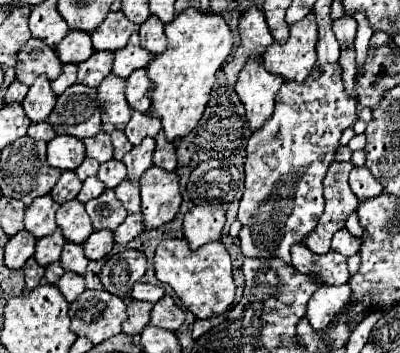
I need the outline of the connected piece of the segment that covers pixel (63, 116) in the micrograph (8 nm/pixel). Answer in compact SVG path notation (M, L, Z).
M73 84L65 90L47 118L59 136L75 136L79 140L97 136L101 132L101 106L97 102L97 90Z

